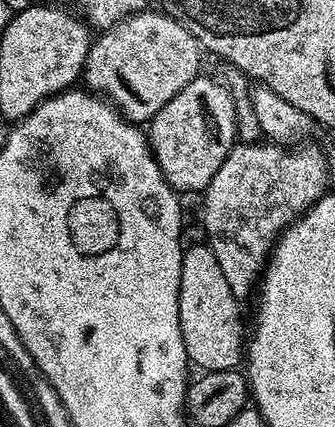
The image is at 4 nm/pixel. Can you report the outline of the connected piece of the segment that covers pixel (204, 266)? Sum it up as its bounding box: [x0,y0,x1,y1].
[179,244,245,371]

